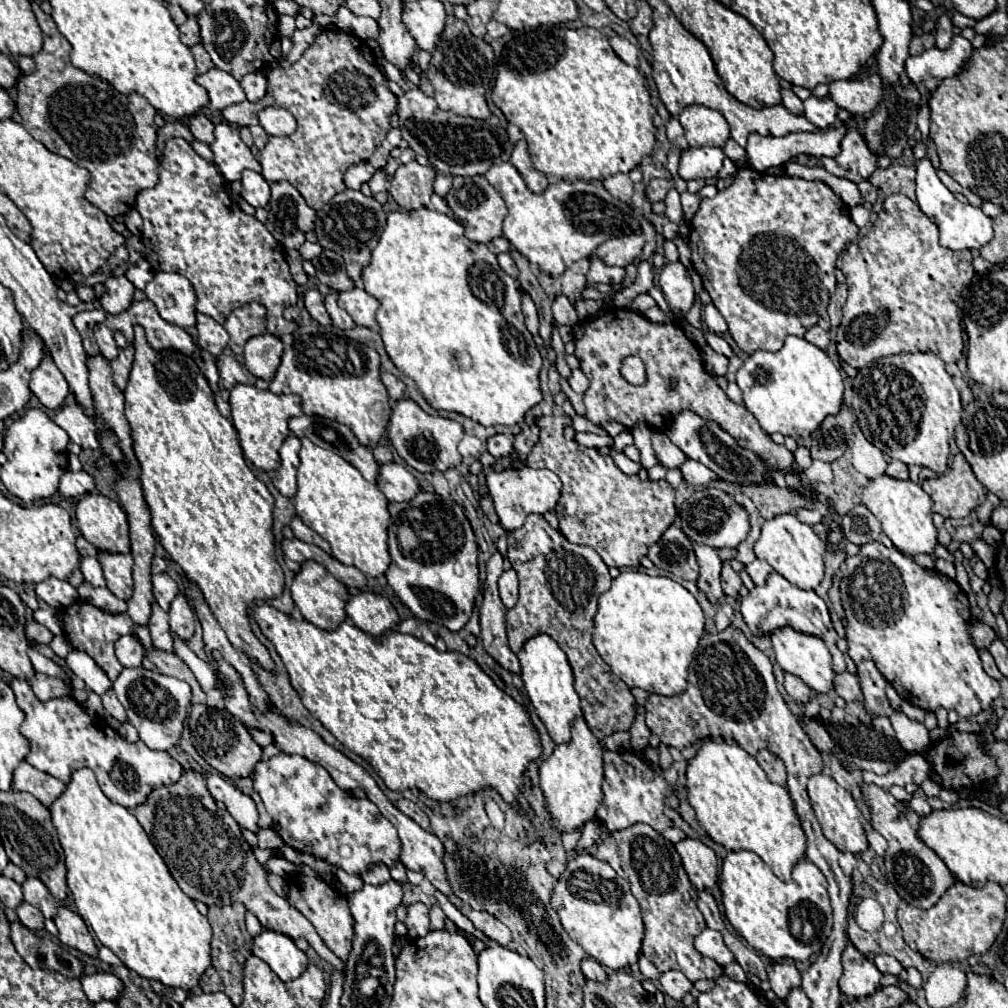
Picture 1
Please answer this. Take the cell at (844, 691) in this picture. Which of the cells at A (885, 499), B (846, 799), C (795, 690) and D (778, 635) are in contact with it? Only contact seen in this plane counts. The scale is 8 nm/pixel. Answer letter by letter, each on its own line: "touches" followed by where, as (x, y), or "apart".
A: apart
B: apart
C: apart
D: touches (832, 682)

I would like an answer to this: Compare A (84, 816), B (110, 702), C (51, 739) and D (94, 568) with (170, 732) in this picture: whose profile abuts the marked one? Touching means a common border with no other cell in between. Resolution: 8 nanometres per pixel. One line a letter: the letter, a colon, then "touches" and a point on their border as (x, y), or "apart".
A: apart
B: touches (121, 704)
C: touches (152, 748)
D: apart

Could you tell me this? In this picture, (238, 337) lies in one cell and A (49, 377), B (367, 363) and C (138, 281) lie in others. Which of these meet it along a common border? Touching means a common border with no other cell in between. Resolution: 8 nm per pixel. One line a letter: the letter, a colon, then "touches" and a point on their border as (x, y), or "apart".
A: apart
B: apart
C: apart

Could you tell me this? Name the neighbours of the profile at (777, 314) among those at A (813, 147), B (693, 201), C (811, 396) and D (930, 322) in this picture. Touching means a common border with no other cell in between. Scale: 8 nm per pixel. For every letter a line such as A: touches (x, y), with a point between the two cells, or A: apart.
A: touches (755, 169)
B: touches (696, 210)
C: touches (776, 350)
D: touches (844, 250)

